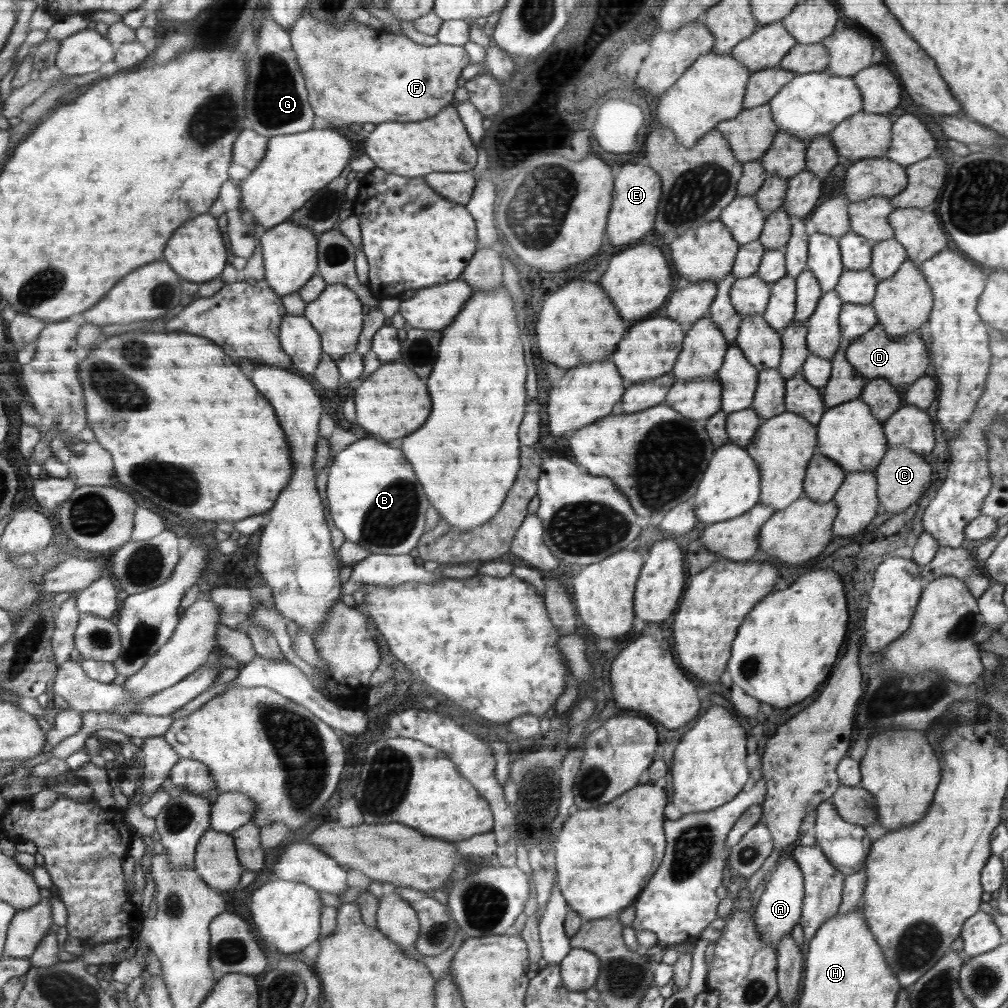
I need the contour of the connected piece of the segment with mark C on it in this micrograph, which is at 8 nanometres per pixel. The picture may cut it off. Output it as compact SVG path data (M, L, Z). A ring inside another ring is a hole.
M903 446L889 448L874 473L877 476L877 496L880 498L881 511L879 514L882 512L898 514L906 510L928 490L930 480L932 480L932 470L920 458L920 454Z

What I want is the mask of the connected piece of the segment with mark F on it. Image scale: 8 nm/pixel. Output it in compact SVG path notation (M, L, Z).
M305 10L301 17L289 28L293 51L308 90L308 103L318 118L328 120L332 126L350 126L350 124L368 124L376 126L380 122L422 121L433 118L448 108L454 100L454 90L462 68L470 62L469 53L464 45L438 43L434 46L422 46L406 35L395 33L382 34L366 23L351 19L339 25L329 25L319 21Z

